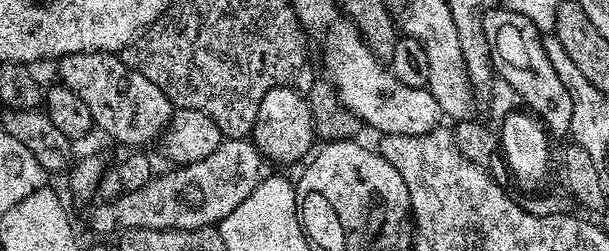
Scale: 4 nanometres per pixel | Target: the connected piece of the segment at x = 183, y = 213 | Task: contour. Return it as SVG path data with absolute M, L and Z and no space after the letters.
M250 138L224 139L209 157L201 161L176 166L175 171L156 174L141 189L124 191L110 201L96 202L91 211L91 227L95 231L125 232L133 229L157 229L158 231L192 231L202 227L215 227L261 181L272 174L272 164L255 147Z

